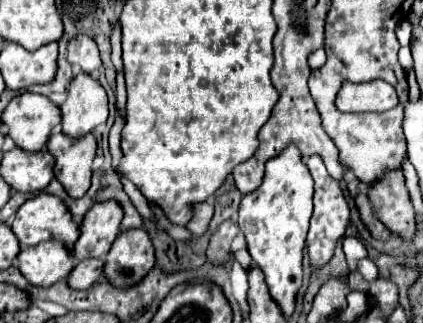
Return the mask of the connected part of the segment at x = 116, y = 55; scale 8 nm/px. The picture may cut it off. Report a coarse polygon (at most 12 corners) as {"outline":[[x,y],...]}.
{"outline":[[117,21],[111,35],[111,60],[123,72],[121,25]]}

